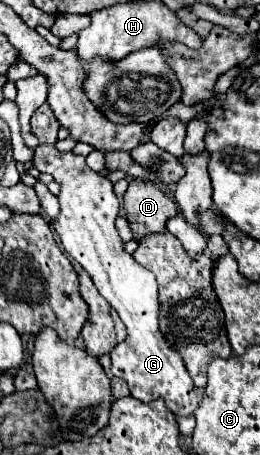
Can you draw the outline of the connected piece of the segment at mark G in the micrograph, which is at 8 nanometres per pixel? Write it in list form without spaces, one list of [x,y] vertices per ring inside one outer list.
[[[39,144],[35,148],[33,166],[39,172],[49,172],[55,182],[61,184],[61,192],[57,196],[61,212],[53,226],[65,252],[87,270],[99,294],[109,300],[127,326],[127,338],[113,348],[111,372],[127,382],[133,398],[145,404],[161,398],[173,414],[191,416],[199,404],[193,392],[195,386],[179,352],[167,344],[159,330],[157,280],[123,250],[123,242],[115,230],[119,200],[113,192],[113,182],[107,176],[93,172],[85,164],[85,156],[75,156],[71,152],[59,154],[57,148],[49,144]]]

